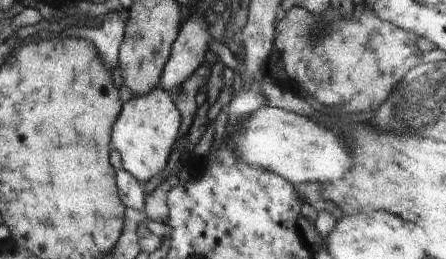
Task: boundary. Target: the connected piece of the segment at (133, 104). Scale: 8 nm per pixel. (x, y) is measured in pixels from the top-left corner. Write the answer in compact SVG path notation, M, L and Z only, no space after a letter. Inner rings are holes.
M162 88L155 89L144 96L127 98L120 117L112 126L111 147L121 157L122 169L145 184L154 175L164 171L173 145L180 131L180 112L172 97Z

